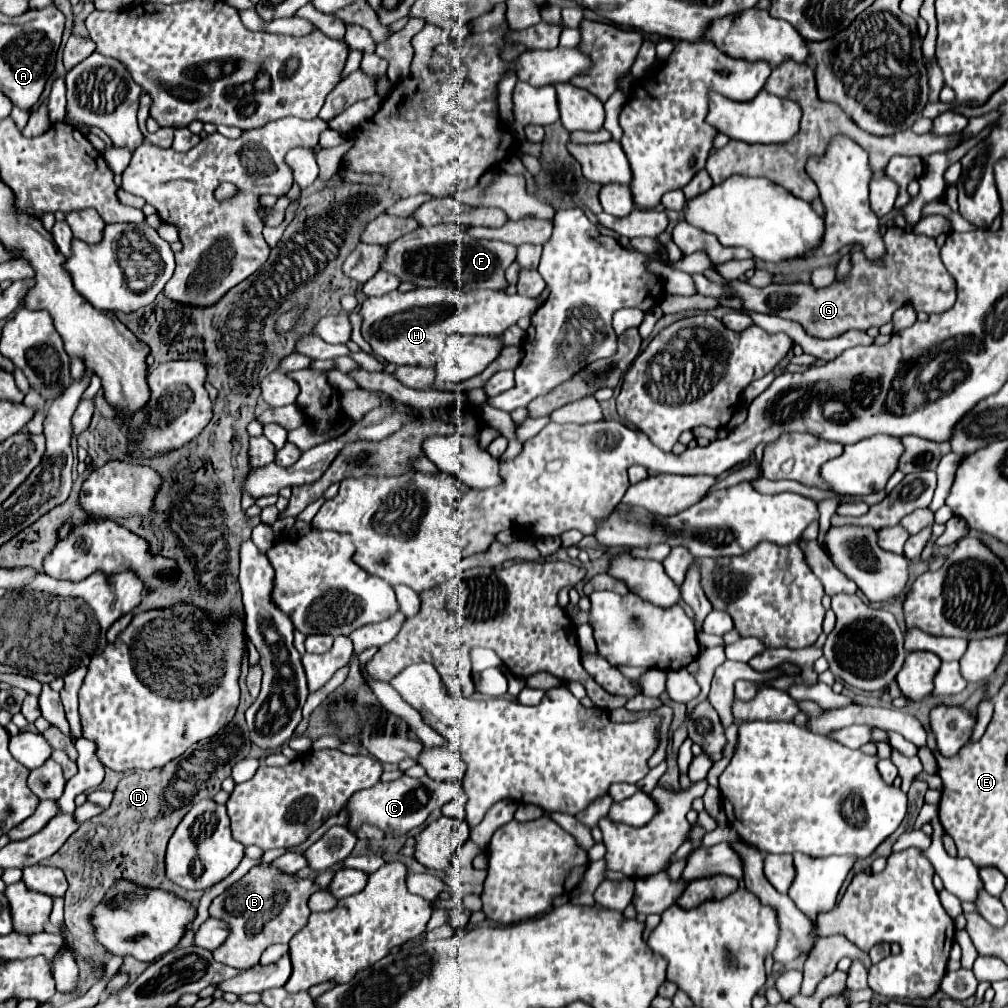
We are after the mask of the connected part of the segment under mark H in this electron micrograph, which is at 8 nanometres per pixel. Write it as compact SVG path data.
M430 287L430 289L412 289L406 293L392 291L382 297L368 297L360 307L362 317L362 337L370 343L376 357L392 361L396 365L434 365L434 353L440 349L448 335L452 333L466 333L466 335L502 335L510 325L514 325L524 315L534 315L538 309L536 299L522 297L522 295L508 295L504 291L492 289L476 289L476 291L458 291L450 287Z

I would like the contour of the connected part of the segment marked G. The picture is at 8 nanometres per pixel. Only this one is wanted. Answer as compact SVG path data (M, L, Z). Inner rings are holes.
M900 227L886 229L886 267L876 267L862 257L862 253L852 253L852 273L844 283L834 281L826 289L814 289L808 283L778 285L770 283L762 289L748 285L742 279L724 279L718 271L706 269L704 277L728 289L728 299L742 299L742 307L756 313L778 315L792 321L798 321L806 333L820 339L840 337L850 329L870 329L882 327L892 319L892 313L902 301L912 301L916 311L940 313L954 305L956 301L956 281L944 267L940 259L940 247L934 237L908 233Z

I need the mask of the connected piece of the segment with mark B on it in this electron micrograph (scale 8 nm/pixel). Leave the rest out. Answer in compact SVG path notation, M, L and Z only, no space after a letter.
M252 867L238 883L230 885L210 905L210 917L228 925L226 941L212 951L214 959L236 969L256 965L266 947L272 943L288 943L308 923L310 909L306 903L314 891L318 891L314 881L278 873L278 869Z

